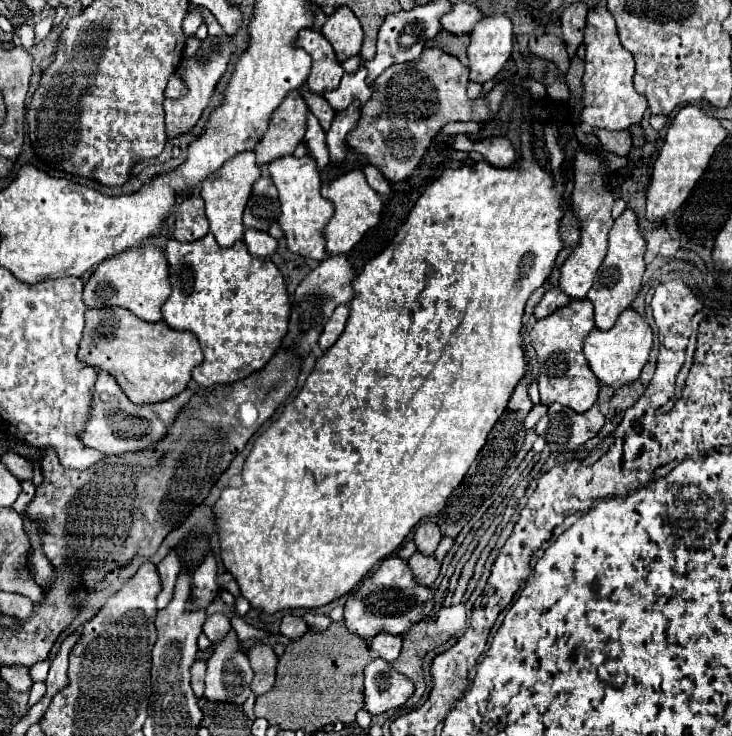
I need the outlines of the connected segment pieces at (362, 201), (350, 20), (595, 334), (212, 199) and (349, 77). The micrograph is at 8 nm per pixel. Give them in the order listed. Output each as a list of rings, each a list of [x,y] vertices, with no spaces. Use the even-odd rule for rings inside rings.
[[[350,170],[332,182],[328,182],[322,188],[322,196],[334,204],[334,216],[324,228],[324,240],[326,240],[326,252],[328,256],[338,256],[338,254],[348,254],[354,244],[360,242],[360,238],[378,224],[380,214],[382,214],[382,198],[378,192],[374,192],[362,170]]]
[[[348,6],[328,16],[328,20],[322,26],[322,34],[332,44],[338,62],[344,62],[360,52],[362,28],[356,14]]]
[[[632,308],[624,310],[618,318],[618,322],[602,332],[598,328],[592,330],[592,334],[588,334],[588,338],[584,340],[584,356],[594,372],[594,376],[612,388],[620,388],[624,384],[630,384],[634,380],[638,380],[640,370],[644,368],[644,364],[648,362],[648,354],[652,350],[652,330],[648,326],[648,322]]]
[[[240,152],[234,158],[230,158],[218,174],[208,178],[202,184],[200,196],[206,202],[206,216],[210,222],[210,232],[216,236],[216,242],[224,248],[232,246],[236,240],[242,240],[244,236],[244,224],[242,224],[242,212],[246,208],[246,202],[252,194],[252,186],[256,180],[260,180],[262,170],[256,162],[254,152]]]
[[[360,64],[360,68],[352,74],[344,74],[342,82],[336,90],[324,94],[324,98],[330,102],[330,106],[336,112],[346,110],[354,100],[358,100],[360,108],[364,108],[364,104],[372,98],[374,94],[374,84],[366,82],[366,68],[364,64]]]

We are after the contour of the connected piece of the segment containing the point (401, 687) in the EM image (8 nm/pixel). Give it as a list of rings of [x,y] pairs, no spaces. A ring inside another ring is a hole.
[[[376,658],[364,670],[364,700],[370,714],[400,708],[414,692],[412,682],[396,672],[390,662]]]

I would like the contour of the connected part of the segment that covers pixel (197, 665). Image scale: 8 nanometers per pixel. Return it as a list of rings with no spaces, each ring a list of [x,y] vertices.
[[[196,660],[190,668],[190,676],[192,676],[192,690],[198,698],[204,696],[204,670],[206,670],[206,664],[202,660]]]

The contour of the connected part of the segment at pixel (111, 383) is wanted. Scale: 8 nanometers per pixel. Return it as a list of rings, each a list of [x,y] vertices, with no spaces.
[[[98,372],[98,382],[94,388],[94,414],[92,422],[88,422],[84,430],[84,444],[88,448],[96,448],[106,456],[120,456],[126,452],[144,452],[146,448],[156,446],[164,440],[168,430],[174,426],[180,410],[196,396],[194,388],[186,388],[182,394],[156,402],[156,404],[132,404],[116,380],[106,374]]]

